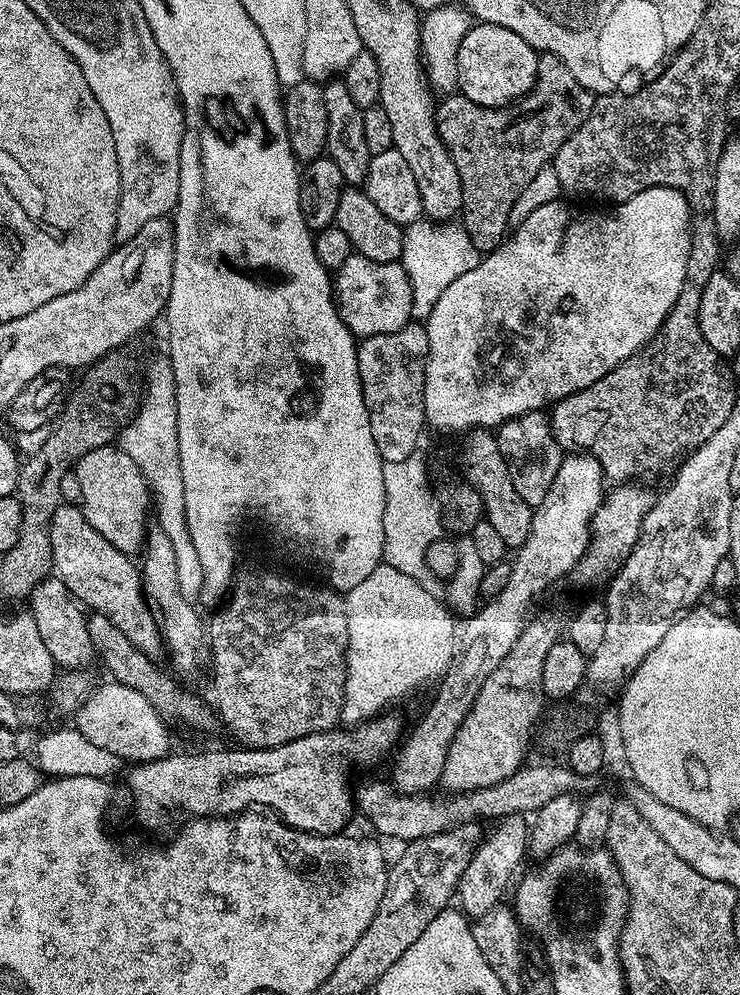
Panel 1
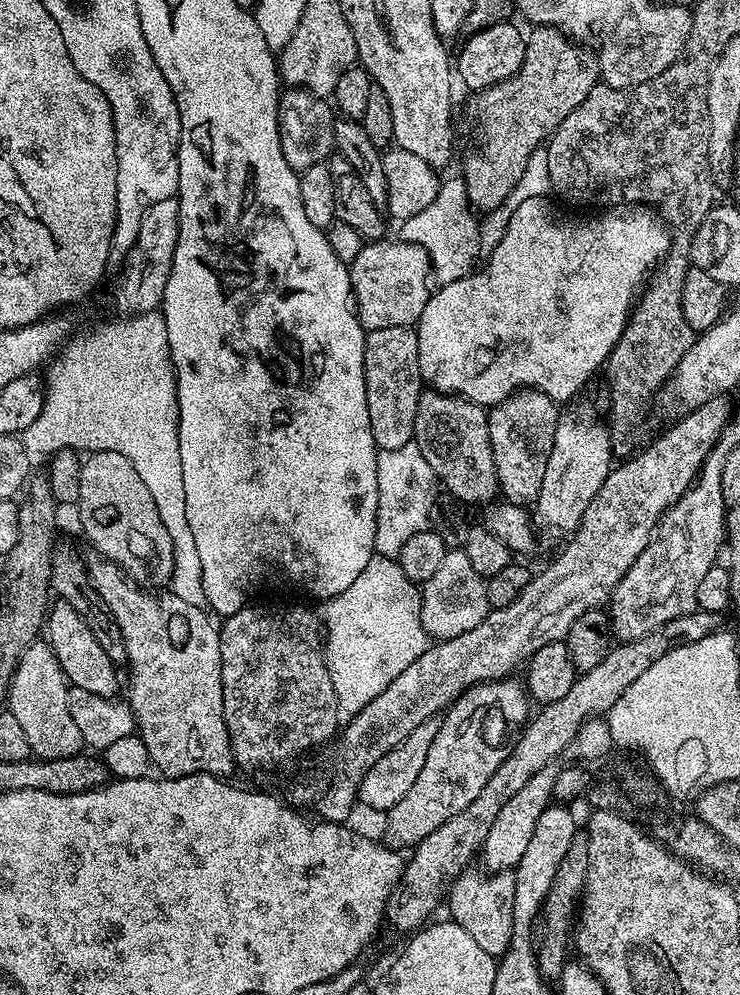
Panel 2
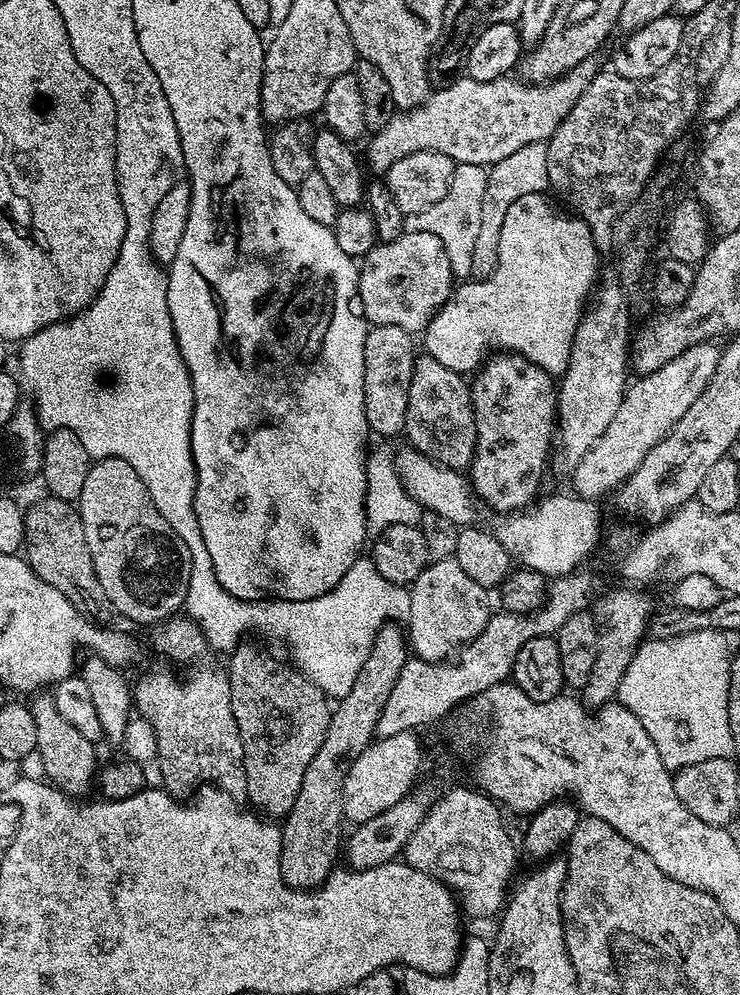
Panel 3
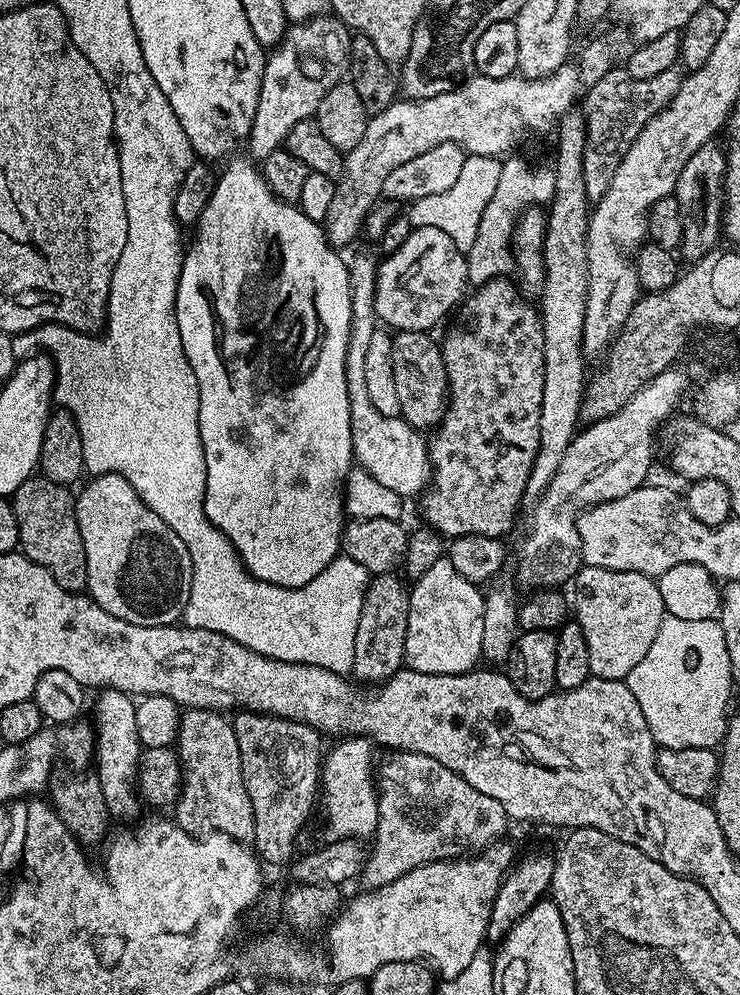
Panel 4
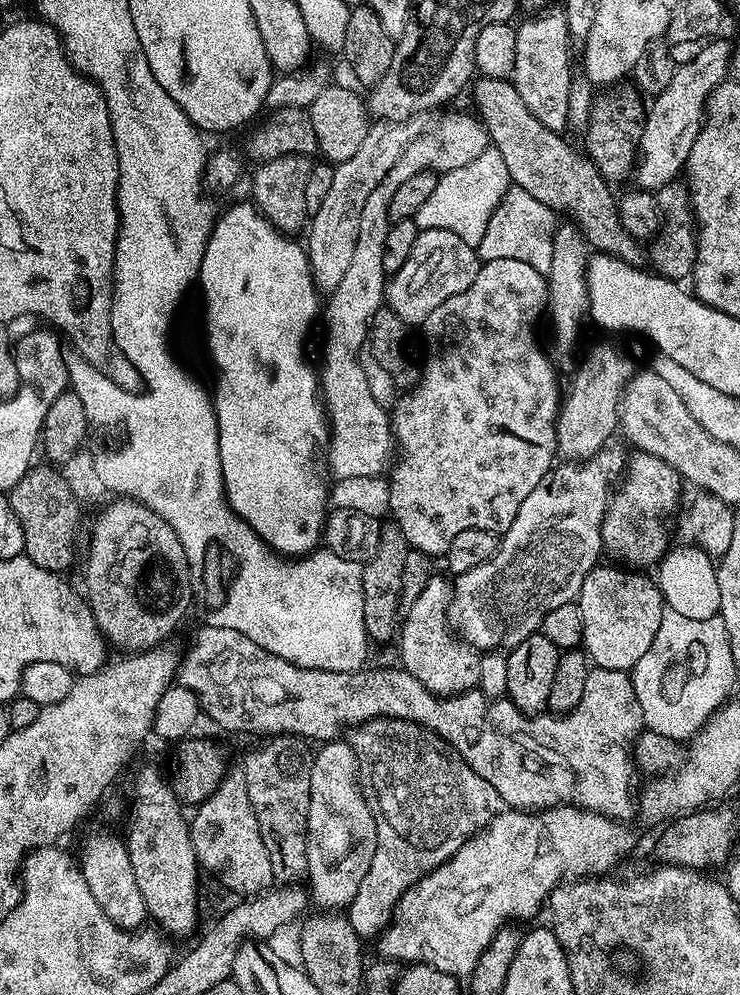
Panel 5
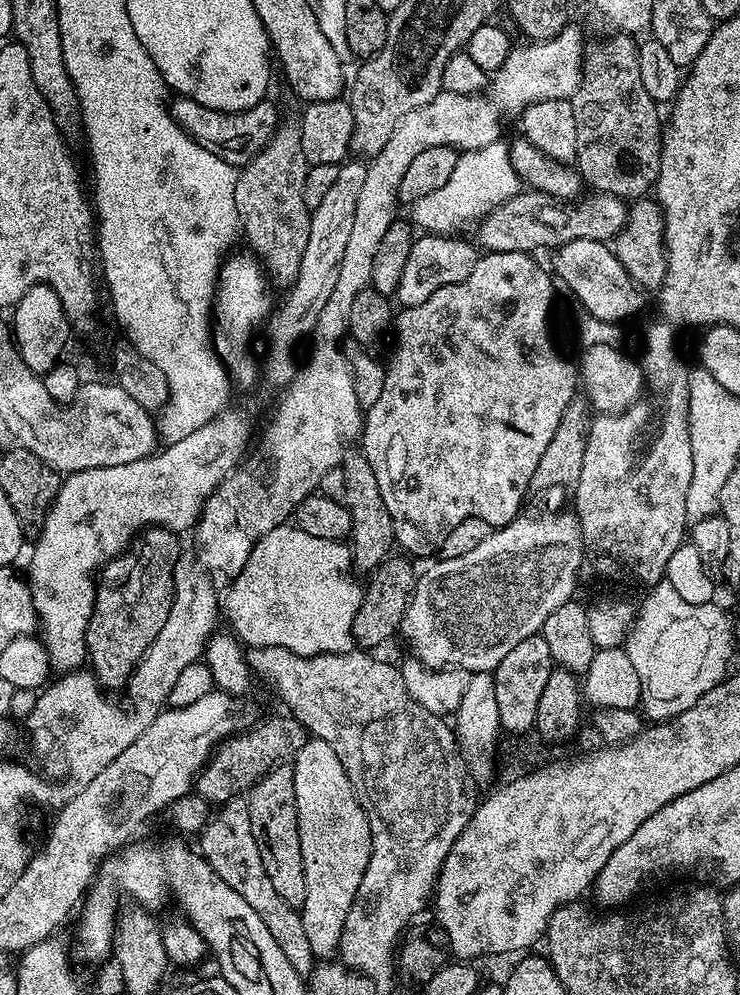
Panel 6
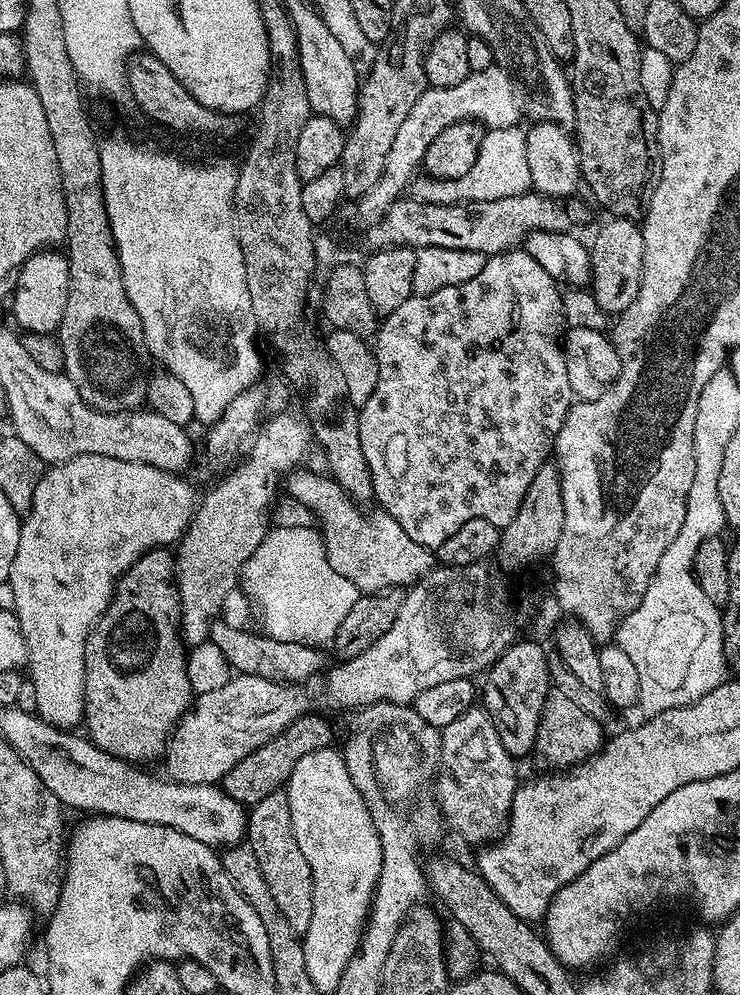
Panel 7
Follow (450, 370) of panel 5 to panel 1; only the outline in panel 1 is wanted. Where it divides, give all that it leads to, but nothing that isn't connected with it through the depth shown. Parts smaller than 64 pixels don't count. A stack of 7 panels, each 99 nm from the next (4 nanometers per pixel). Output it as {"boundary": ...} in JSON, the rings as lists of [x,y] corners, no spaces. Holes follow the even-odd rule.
{"boundary":[[[543,411],[527,412],[513,420],[506,420],[495,433],[502,458],[510,470],[510,478],[514,482],[514,490],[522,498],[522,502],[533,506],[546,498],[546,490],[550,490],[550,482],[554,482],[554,474],[558,474],[558,466],[562,459],[562,450],[552,434],[552,421]]]}

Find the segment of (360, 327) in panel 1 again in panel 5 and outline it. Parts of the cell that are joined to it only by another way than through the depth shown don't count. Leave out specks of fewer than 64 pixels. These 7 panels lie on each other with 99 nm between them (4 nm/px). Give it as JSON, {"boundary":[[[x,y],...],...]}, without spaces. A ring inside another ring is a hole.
{"boundary":[[[425,228],[417,231],[414,250],[410,250],[410,258],[402,262],[402,268],[391,273],[386,284],[386,306],[405,325],[423,325],[432,311],[438,310],[446,298],[454,298],[454,294],[462,294],[474,282],[482,261],[477,249],[466,246],[458,234],[450,234],[450,230],[441,228]]]}

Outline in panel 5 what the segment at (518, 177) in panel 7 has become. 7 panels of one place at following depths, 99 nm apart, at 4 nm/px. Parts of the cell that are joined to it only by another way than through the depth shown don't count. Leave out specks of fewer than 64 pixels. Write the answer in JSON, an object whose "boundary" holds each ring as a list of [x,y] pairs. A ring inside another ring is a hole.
{"boundary":[[[489,147],[478,158],[466,162],[466,166],[458,166],[458,170],[443,173],[437,179],[430,198],[418,206],[415,214],[417,229],[441,228],[450,230],[450,234],[458,234],[466,246],[479,249],[482,234],[486,230],[486,222],[492,217],[492,211],[500,205],[500,200],[510,186],[506,162],[498,150]]]}

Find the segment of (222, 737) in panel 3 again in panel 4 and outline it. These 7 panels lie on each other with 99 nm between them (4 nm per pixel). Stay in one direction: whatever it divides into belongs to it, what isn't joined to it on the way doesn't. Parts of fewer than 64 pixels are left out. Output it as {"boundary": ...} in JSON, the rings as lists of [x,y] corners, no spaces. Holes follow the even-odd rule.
{"boundary":[[[205,708],[185,711],[180,718],[180,733],[174,745],[182,769],[180,799],[174,805],[175,823],[191,836],[219,834],[241,842],[254,838],[254,806],[246,794],[242,766],[236,765],[240,757],[236,731],[227,715]]]}

